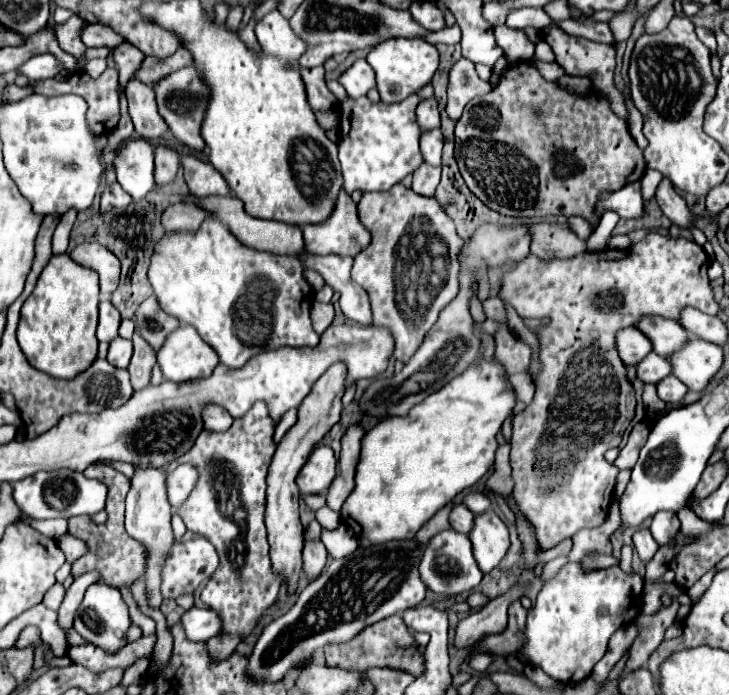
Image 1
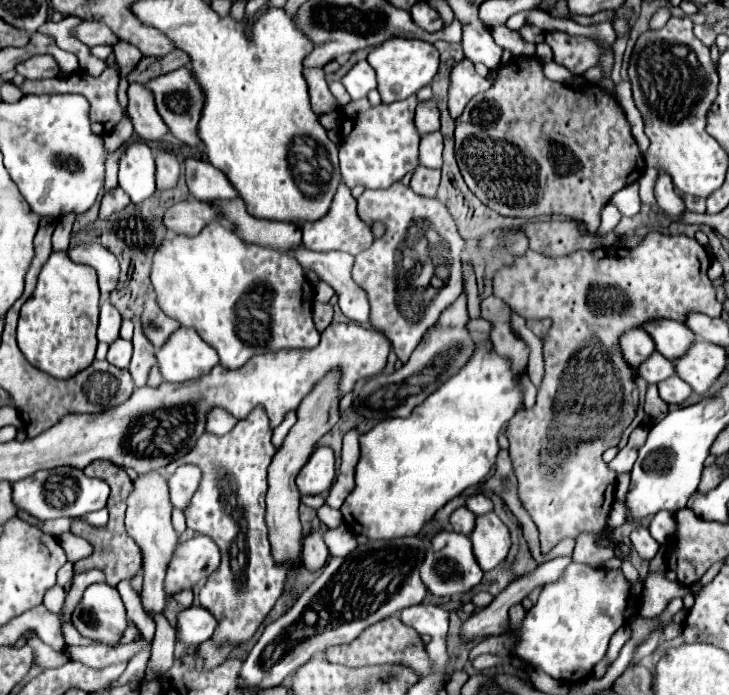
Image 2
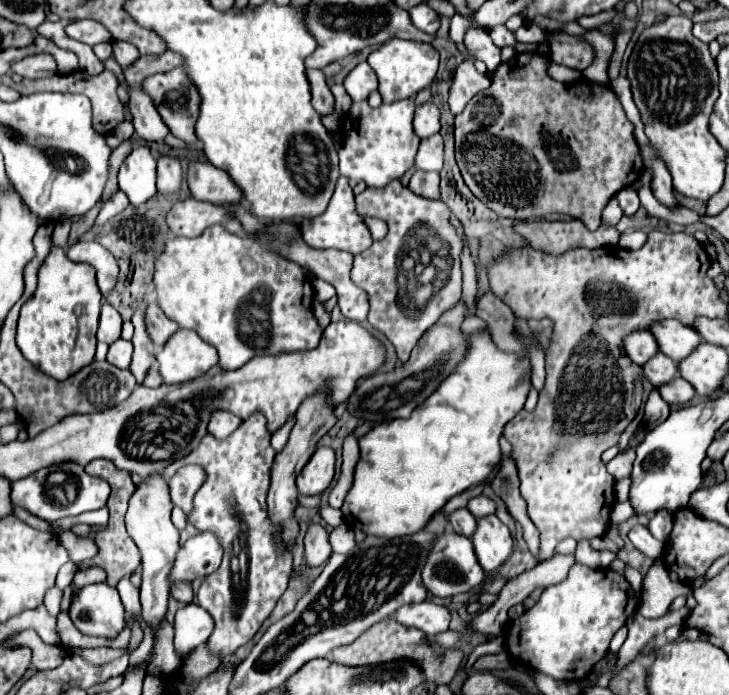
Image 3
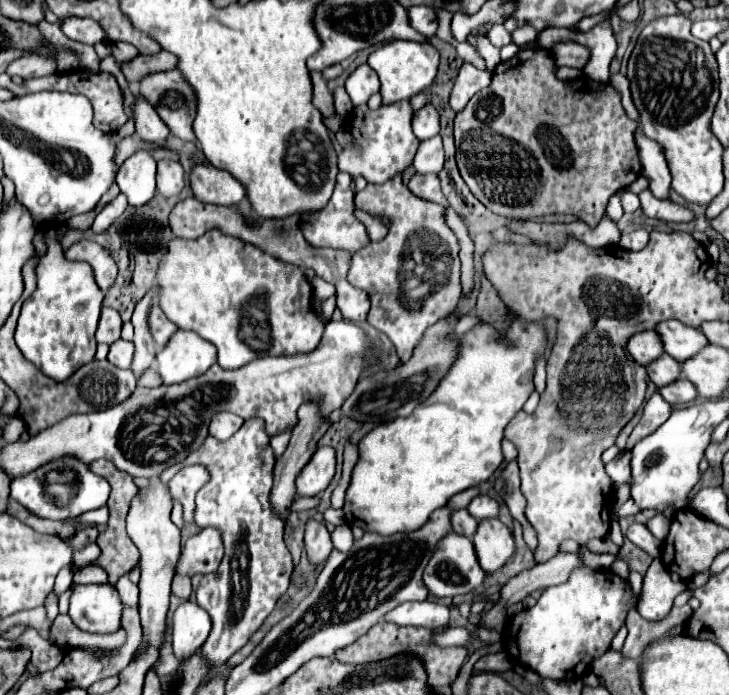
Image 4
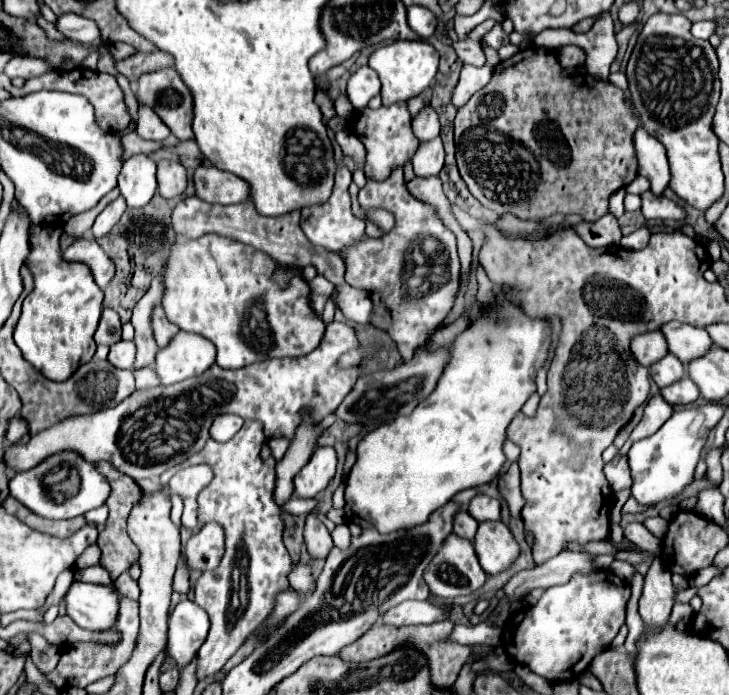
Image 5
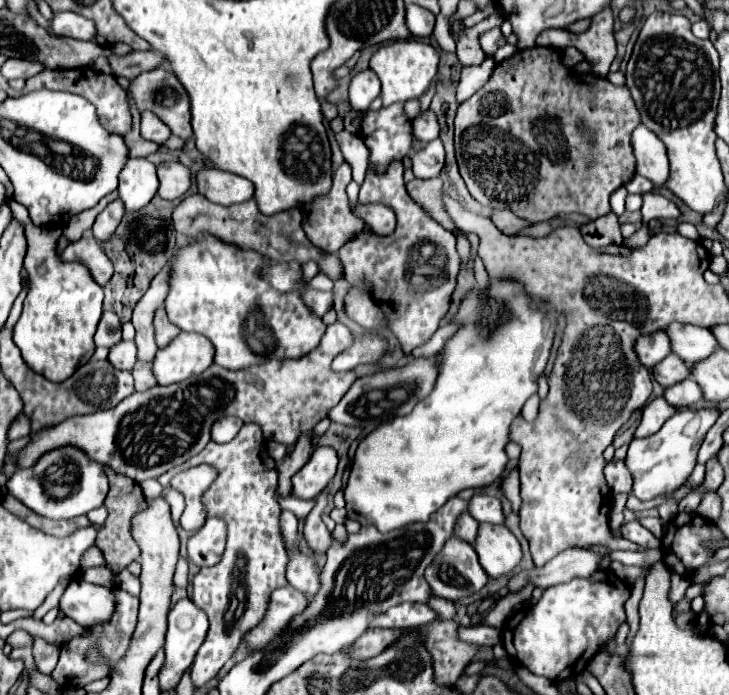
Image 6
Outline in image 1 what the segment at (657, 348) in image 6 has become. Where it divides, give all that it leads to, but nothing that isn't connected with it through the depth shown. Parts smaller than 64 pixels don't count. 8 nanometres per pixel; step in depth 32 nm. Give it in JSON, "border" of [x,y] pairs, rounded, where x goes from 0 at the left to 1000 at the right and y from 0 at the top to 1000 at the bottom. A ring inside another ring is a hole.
{"border":[[[856,472],[856,478],[845,481],[845,498],[856,524],[867,527],[875,527],[894,506],[892,486],[875,472]]]}

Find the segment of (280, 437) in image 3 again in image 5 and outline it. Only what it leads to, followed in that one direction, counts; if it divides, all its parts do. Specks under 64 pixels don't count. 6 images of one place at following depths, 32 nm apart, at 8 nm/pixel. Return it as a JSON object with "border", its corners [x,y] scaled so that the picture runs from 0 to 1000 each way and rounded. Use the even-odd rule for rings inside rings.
{"border":[[[373,630],[368,635],[374,658],[379,663],[384,663],[392,652],[396,635],[391,630]]]}

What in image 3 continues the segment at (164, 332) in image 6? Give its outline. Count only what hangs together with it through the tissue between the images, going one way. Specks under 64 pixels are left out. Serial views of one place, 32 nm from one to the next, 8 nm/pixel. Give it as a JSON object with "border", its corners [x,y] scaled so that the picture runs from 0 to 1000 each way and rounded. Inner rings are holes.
{"border":[[[214,435],[203,437],[200,472],[203,472],[203,481],[209,483],[209,489],[217,501],[222,501],[230,492],[230,486],[244,475],[244,469],[225,455],[225,449],[219,446],[219,440]]]}

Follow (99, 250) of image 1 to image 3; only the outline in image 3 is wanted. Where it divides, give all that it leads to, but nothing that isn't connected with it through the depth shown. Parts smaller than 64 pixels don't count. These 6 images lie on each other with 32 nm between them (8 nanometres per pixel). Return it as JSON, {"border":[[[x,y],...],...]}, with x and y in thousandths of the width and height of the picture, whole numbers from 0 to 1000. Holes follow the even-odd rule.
{"border":[[[110,345],[91,360],[91,368],[102,377],[118,377],[118,380],[129,383],[140,423],[145,423],[156,414],[159,397],[162,397],[162,380],[159,380],[159,371],[143,354],[137,354],[132,348]]]}

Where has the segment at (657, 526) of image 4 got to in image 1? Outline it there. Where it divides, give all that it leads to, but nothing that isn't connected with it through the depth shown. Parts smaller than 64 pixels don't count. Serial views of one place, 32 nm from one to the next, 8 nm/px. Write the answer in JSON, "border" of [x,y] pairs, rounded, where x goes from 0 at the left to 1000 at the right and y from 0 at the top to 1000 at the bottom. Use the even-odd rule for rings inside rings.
{"border":[[[903,737],[894,745],[892,765],[903,777],[903,783],[911,786],[911,783],[916,783],[927,771],[930,760],[933,760],[933,751],[930,751],[930,745],[925,740],[919,740],[919,737]]]}

